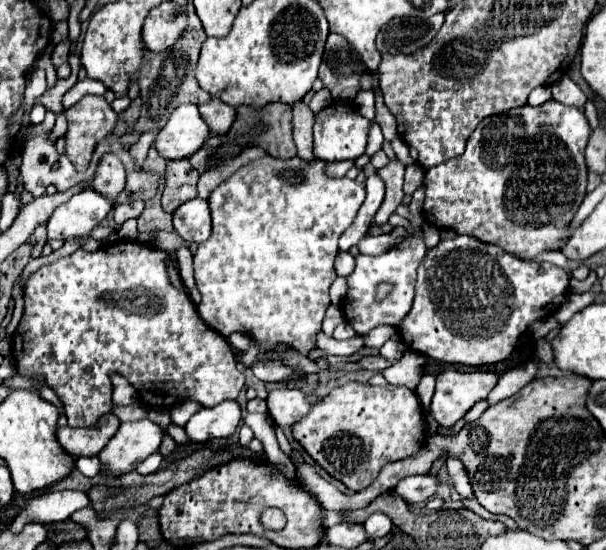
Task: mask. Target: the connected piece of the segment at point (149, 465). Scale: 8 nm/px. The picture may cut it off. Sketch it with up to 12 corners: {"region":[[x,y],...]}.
{"region":[[150,454],[138,464],[138,474],[156,472],[160,468],[162,456]]}

